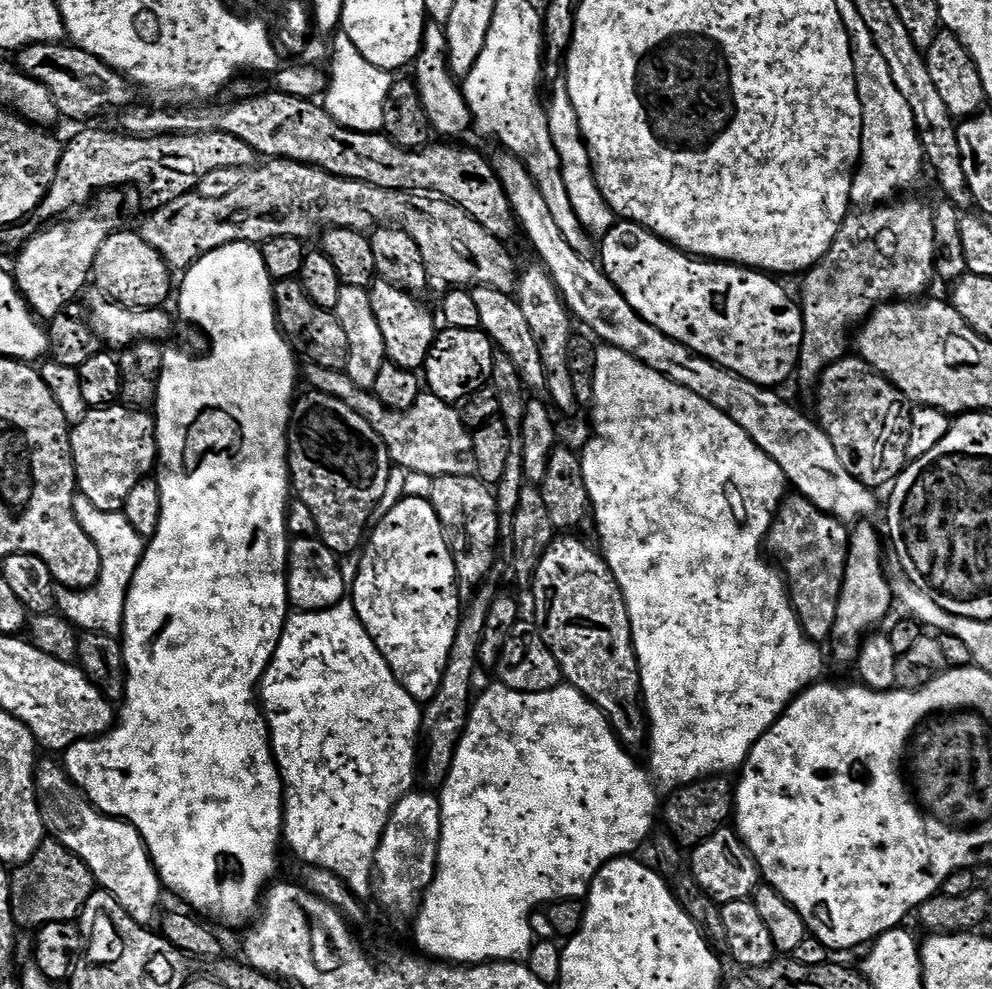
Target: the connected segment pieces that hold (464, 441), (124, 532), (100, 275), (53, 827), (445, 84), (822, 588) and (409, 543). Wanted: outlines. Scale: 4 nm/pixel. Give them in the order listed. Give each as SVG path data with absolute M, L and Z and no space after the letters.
M313 362L309 363L307 368L312 372L311 378L306 381L309 389L330 394L346 402L350 410L362 414L366 422L376 425L376 432L384 439L388 455L397 469L402 468L405 473L417 472L433 478L476 476L472 432L469 425L462 422L459 411L449 401L431 394L421 394L408 411L389 411L369 389L355 385L344 370L323 368L322 365Z
M79 494L74 498L72 505L82 530L98 548L100 573L91 588L77 590L61 587L56 594L56 608L59 615L70 621L73 628L80 632L104 632L107 636L119 637L124 624L128 587L140 565L140 559L144 556L145 537L140 536L134 526L130 526L123 512L98 510L98 506L90 502L90 498Z
M117 230L102 242L102 250L98 250L98 258L94 258L91 279L95 287L103 292L109 300L114 300L124 308L159 308L168 295L173 295L174 280L167 262L144 241L139 231L123 232Z
M41 759L37 763L36 801L40 803L45 833L66 850L82 858L82 862L86 862L92 871L97 885L109 892L122 906L122 910L134 918L134 922L151 925L158 916L156 907L160 904L162 885L160 875L148 856L148 847L144 845L138 830L134 830L132 824L125 824L114 816L105 816L95 808L57 761L55 764L52 760Z
M435 22L424 25L424 35L420 45L420 52L414 61L414 83L416 95L420 97L420 104L424 113L428 115L428 123L433 133L441 132L444 138L460 138L472 124L472 115L464 101L464 93L457 79L448 70L448 43L443 27Z
M799 494L785 499L768 531L767 551L776 555L775 563L788 585L792 608L810 640L827 641L834 630L838 598L844 581L844 563L848 557L849 535L845 521L836 520L829 512L818 510L814 502Z
M408 496L400 498L400 501L381 518L380 525L375 528L376 525L371 529L370 535L363 545L362 553L364 552L364 557L360 560L360 569L356 572L356 581L353 584L351 581L350 599L354 610L358 614L358 618L362 622L362 626L370 634L374 646L378 646L382 658L386 658L386 662L390 666L392 673L398 678L398 682L415 700L418 702L427 702L430 698L434 698L434 694L442 682L442 674L446 670L446 662L450 658L450 646L454 646L454 638L456 637L456 631L460 625L462 615L462 604L460 608L460 591L462 591L462 588L456 579L456 567L454 566L452 551L448 545L448 540L444 537L440 519L434 510L431 499Z

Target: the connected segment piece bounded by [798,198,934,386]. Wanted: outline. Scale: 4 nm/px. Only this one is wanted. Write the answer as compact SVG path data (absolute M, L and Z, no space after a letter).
M897 199L887 206L849 211L848 217L842 222L834 242L826 250L820 263L803 273L804 285L800 288L800 296L798 295L804 323L804 337L798 365L798 380L800 376L802 383L809 386L815 385L827 365L834 363L835 360L844 359L850 348L850 333L863 324L872 315L874 309L882 304L915 301L927 293L924 291L927 290L928 283L933 283L934 218L932 208L924 205L920 200L904 199Z

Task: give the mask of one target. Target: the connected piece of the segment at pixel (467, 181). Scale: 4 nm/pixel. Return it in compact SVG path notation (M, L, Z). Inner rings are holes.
M277 90L263 92L252 96L249 100L229 103L229 108L180 108L177 112L163 112L160 108L133 106L119 113L121 124L119 127L129 136L185 136L207 132L234 134L234 138L242 138L242 142L246 142L246 146L253 148L261 157L273 160L297 160L300 164L310 164L323 172L329 172L347 180L366 182L375 188L435 194L466 210L466 214L470 214L470 218L474 218L478 226L494 234L494 238L508 242L511 241L512 235L517 235L516 216L506 198L506 190L502 190L502 182L492 169L491 159L487 155L483 156L472 148L459 148L456 145L459 143L456 142L440 142L444 144L432 142L415 150L399 148L396 143L380 132L359 132L342 126L328 112L325 112L319 103L311 99L292 97Z

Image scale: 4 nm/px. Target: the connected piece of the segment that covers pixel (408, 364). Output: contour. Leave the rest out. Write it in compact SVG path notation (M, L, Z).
M377 279L367 291L373 314L378 320L379 329L382 330L387 359L406 371L416 372L423 369L438 335L438 327L436 328L435 322L432 321L431 314L424 308L416 308L417 297L413 293L395 288L385 280Z

